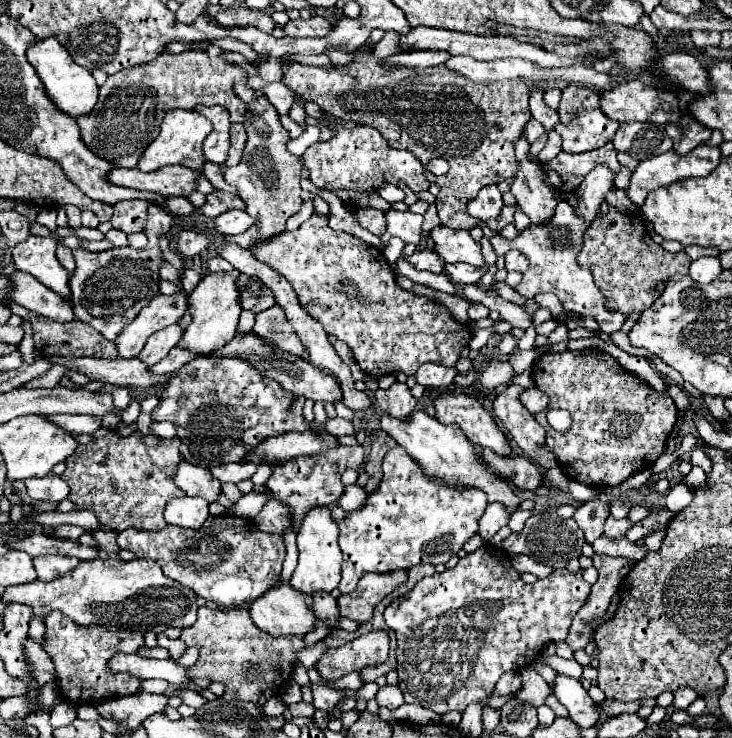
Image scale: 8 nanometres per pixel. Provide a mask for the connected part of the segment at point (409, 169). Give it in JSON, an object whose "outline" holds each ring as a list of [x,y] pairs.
{"outline":[[[328,124],[336,134],[326,142],[312,144],[302,158],[302,164],[310,170],[310,180],[330,192],[354,190],[358,194],[378,192],[384,184],[406,184],[414,192],[428,190],[428,180],[424,176],[424,166],[406,150],[392,148],[378,130],[370,126],[356,126],[352,130],[342,124]]]}

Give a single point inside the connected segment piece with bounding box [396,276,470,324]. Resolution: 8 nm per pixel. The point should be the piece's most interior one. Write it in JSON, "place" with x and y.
{"place":[458,306]}

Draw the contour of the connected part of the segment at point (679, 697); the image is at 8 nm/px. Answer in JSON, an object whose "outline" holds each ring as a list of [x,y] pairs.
{"outline":[[[682,688],[682,690],[676,690],[674,692],[674,708],[676,710],[686,710],[694,700],[698,698],[698,694],[694,692],[694,690],[690,690],[690,688]]]}

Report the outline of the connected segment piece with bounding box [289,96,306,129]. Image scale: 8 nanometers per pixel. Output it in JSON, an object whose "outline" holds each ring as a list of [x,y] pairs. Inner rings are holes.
{"outline":[[[297,96],[297,99],[295,101],[295,103],[292,105],[291,109],[290,109],[290,113],[289,116],[296,122],[298,122],[298,124],[300,124],[300,126],[302,126],[302,128],[305,129],[306,126],[306,122],[305,122],[305,109],[303,107],[303,105],[300,102],[301,97]]]}

